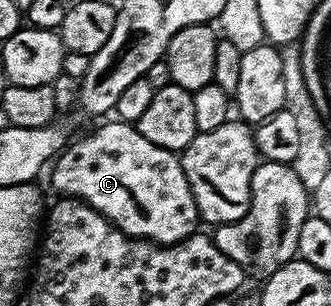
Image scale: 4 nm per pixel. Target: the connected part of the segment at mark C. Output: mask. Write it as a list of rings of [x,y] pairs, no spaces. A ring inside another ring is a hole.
[[[112,120],[78,142],[70,141],[52,163],[53,186],[61,196],[79,198],[132,238],[178,245],[198,229],[199,215],[180,157],[151,144],[132,122]]]

